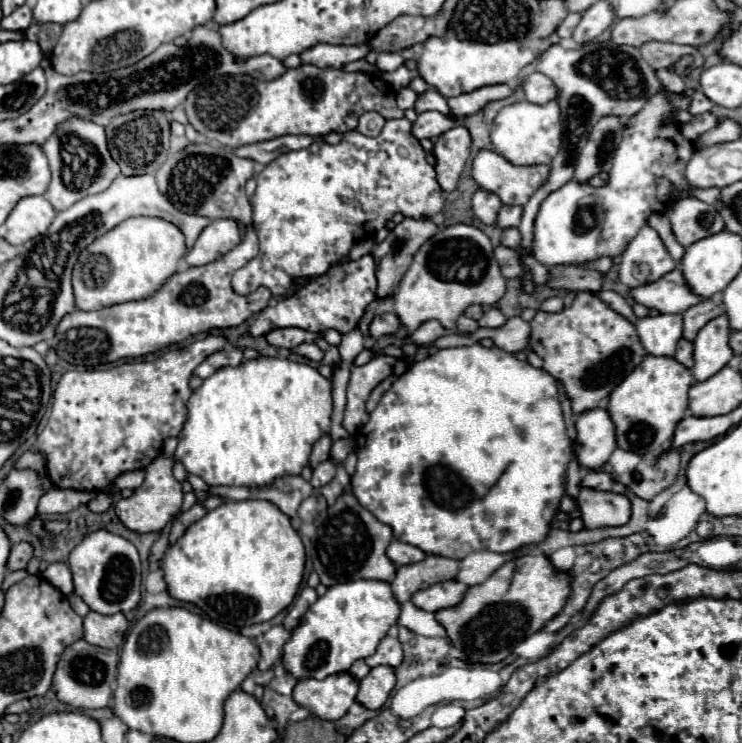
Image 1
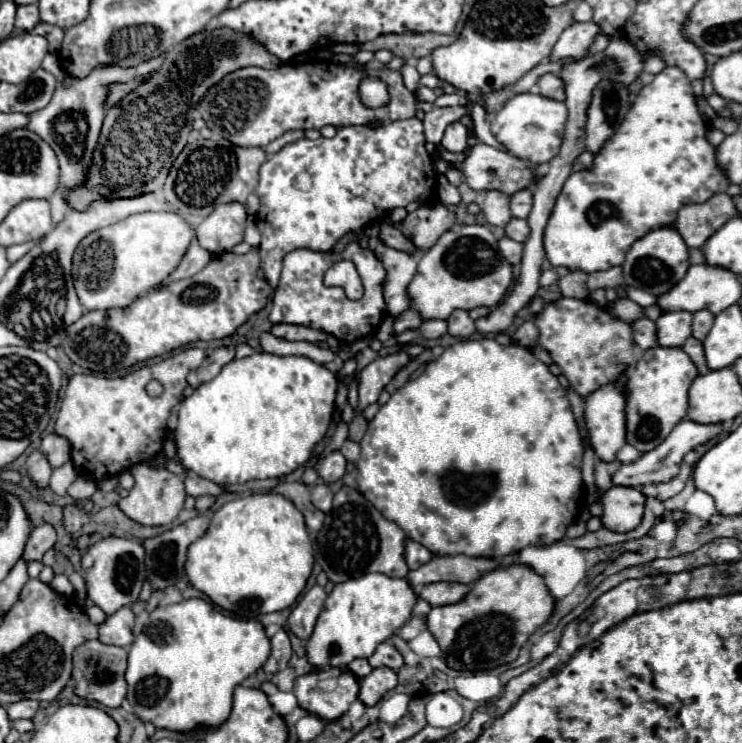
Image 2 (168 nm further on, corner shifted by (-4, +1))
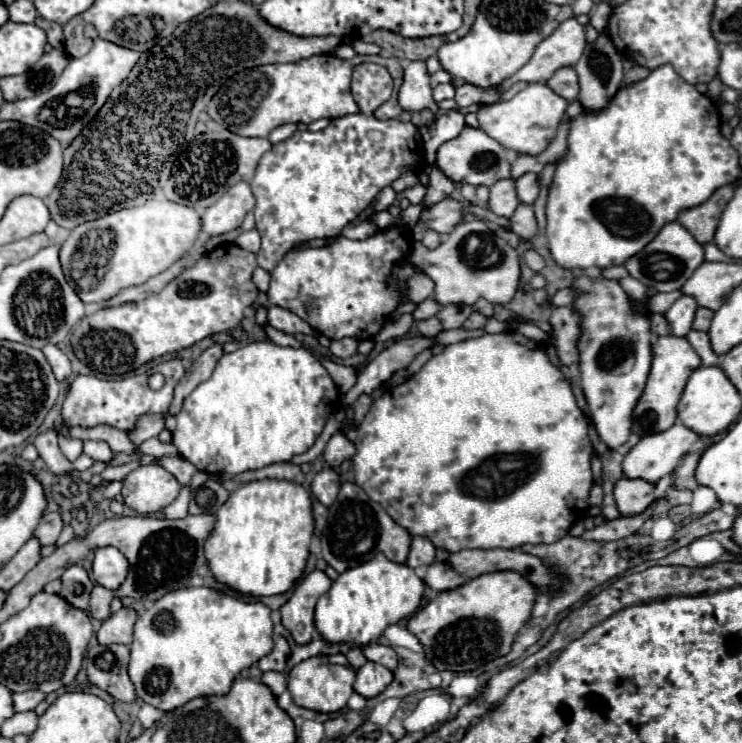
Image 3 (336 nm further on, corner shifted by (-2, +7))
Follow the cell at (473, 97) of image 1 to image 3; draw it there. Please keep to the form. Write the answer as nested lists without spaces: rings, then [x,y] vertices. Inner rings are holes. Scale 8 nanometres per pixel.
[[[450,83],[438,85],[432,93],[434,93],[434,101],[436,101],[436,103],[438,103],[438,101],[444,101],[444,99],[454,99],[454,87],[452,87]]]

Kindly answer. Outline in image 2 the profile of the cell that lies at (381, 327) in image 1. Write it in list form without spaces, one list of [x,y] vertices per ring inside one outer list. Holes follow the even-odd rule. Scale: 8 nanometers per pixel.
[[[408,309],[406,313],[402,313],[402,315],[396,317],[396,321],[394,321],[394,331],[396,331],[396,335],[398,335],[398,333],[402,333],[402,331],[406,331],[406,329],[418,329],[420,323],[422,323],[420,313],[414,311],[414,309]]]

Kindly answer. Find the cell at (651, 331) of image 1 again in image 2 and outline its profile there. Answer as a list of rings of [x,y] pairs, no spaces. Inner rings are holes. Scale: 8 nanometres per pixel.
[[[666,311],[658,321],[658,343],[662,347],[682,347],[692,335],[690,311]]]

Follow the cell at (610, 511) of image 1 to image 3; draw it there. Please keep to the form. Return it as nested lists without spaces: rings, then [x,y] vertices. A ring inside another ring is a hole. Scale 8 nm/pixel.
[[[618,479],[614,485],[614,499],[620,515],[632,517],[646,511],[646,507],[654,501],[652,489],[654,485],[644,479]]]

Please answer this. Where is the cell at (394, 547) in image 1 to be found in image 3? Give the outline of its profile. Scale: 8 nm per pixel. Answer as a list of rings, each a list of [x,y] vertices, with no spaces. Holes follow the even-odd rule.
[[[414,537],[406,565],[414,569],[420,565],[432,565],[434,561],[436,561],[436,547],[424,537]]]

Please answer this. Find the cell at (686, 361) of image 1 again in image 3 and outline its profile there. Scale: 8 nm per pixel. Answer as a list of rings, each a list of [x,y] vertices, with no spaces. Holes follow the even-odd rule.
[[[690,331],[690,333],[686,335],[686,339],[688,339],[690,345],[694,347],[694,351],[700,355],[702,365],[718,365],[720,359],[714,355],[714,351],[712,351],[712,347],[710,347],[710,337],[708,337],[708,333],[704,333],[704,331]]]

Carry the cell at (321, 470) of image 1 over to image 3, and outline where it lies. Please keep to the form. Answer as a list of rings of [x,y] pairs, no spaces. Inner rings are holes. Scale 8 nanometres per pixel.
[[[336,433],[336,435],[332,435],[332,439],[328,441],[322,457],[324,457],[324,461],[326,461],[332,469],[338,469],[342,461],[352,459],[354,451],[356,451],[356,449],[354,449],[352,441],[350,441],[346,435]]]

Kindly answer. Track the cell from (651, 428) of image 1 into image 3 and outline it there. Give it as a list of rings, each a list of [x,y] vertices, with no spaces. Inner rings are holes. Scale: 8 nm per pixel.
[[[666,335],[666,337],[656,337],[654,339],[650,375],[648,375],[644,393],[634,407],[634,423],[632,423],[632,433],[634,435],[646,437],[646,435],[652,435],[652,433],[666,431],[674,425],[674,421],[678,417],[676,407],[678,407],[680,397],[684,393],[686,381],[688,381],[692,369],[698,369],[700,365],[702,365],[700,357],[696,355],[692,345],[684,337]]]

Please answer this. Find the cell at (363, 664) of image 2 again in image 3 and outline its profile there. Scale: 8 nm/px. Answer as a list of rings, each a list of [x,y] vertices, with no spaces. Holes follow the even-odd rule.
[[[352,647],[352,649],[346,653],[346,659],[348,659],[348,663],[350,663],[354,669],[360,669],[360,667],[366,663],[364,653],[362,653],[360,647]]]

